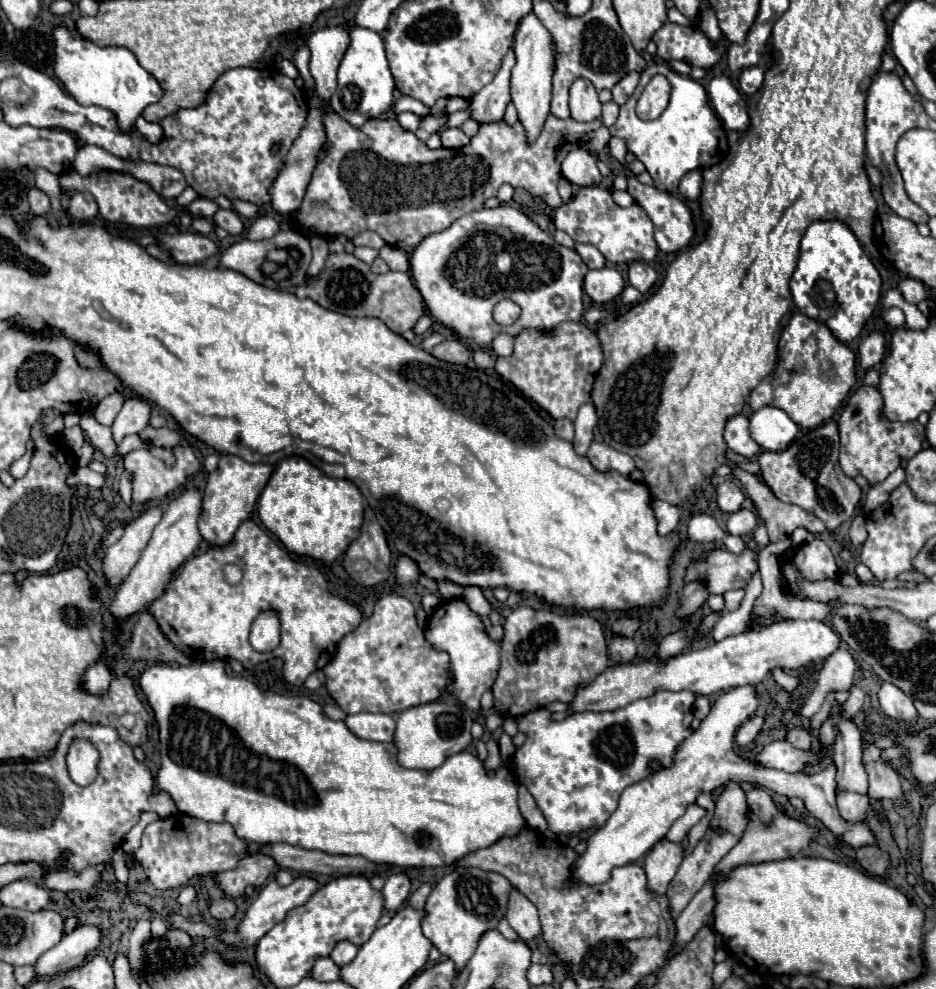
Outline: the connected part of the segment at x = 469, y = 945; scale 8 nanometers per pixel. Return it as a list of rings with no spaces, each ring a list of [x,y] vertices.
[[[454,868],[436,884],[426,900],[422,920],[424,936],[444,956],[452,958],[456,962],[456,968],[464,966],[464,962],[468,962],[468,958],[472,956],[472,950],[476,950],[480,934],[484,934],[484,930],[488,928],[496,928],[498,920],[506,914],[510,888],[510,882],[502,874],[486,872],[480,868]]]

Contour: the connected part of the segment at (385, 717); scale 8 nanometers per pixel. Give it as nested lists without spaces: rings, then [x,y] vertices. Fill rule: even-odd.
[[[358,712],[348,716],[346,726],[352,734],[364,740],[376,740],[376,742],[392,742],[392,734],[396,728],[396,722],[390,714],[372,714],[372,712]]]

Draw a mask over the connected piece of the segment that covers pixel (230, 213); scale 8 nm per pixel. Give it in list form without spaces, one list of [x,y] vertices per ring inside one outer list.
[[[220,208],[220,210],[214,214],[212,220],[214,220],[216,226],[228,230],[230,234],[240,234],[242,228],[244,228],[242,222],[240,222],[240,218],[238,218],[238,214],[236,214],[234,210],[224,210],[224,208]]]

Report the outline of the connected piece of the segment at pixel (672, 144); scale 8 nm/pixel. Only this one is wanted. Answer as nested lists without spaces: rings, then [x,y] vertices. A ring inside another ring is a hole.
[[[654,64],[652,68],[646,68],[650,72],[642,74],[640,82],[648,82],[652,74],[662,74],[670,82],[670,104],[662,112],[660,118],[644,122],[634,112],[632,98],[620,106],[620,116],[616,124],[610,128],[612,136],[624,138],[628,142],[628,150],[636,154],[636,158],[646,166],[650,172],[654,186],[660,186],[662,190],[668,190],[670,194],[676,194],[680,178],[696,168],[708,168],[720,162],[728,154],[728,142],[726,132],[722,128],[722,122],[714,114],[708,94],[702,88],[700,82],[696,82],[690,76],[680,76],[666,64]]]

